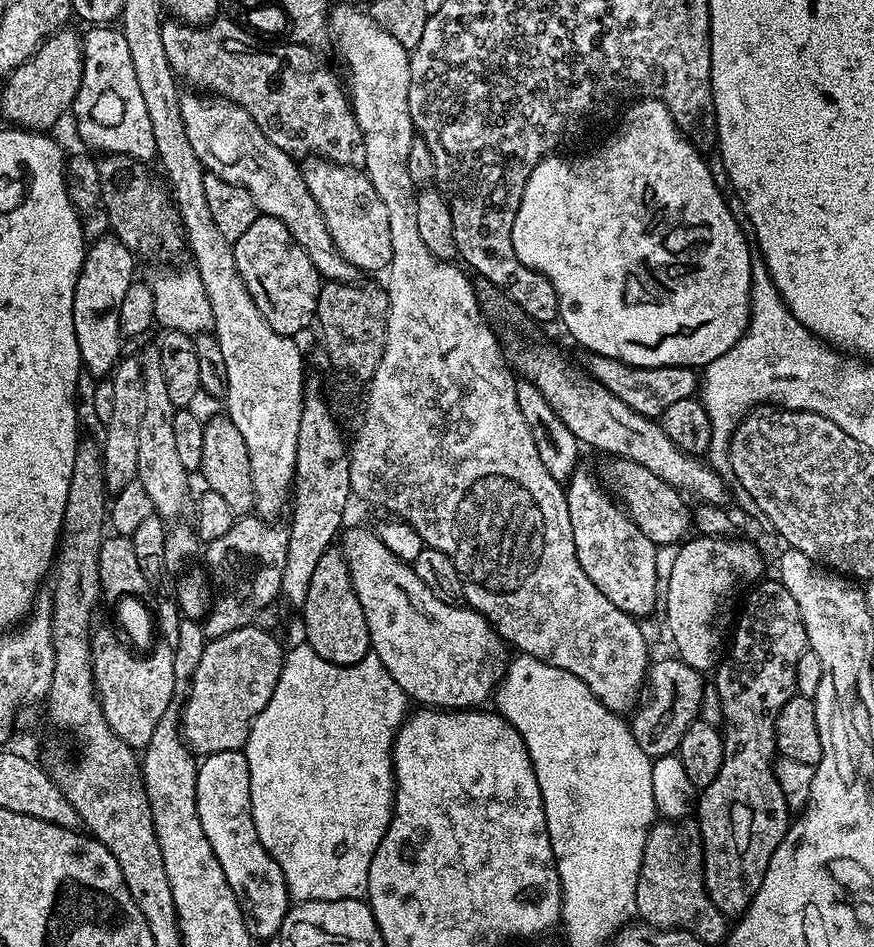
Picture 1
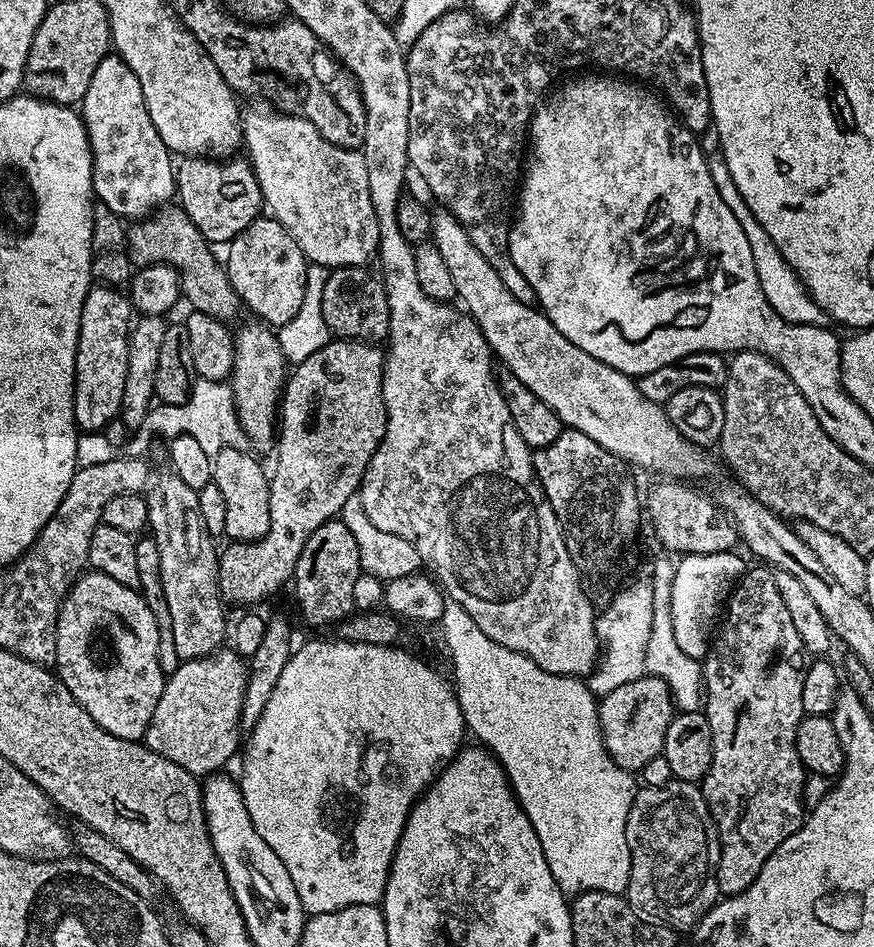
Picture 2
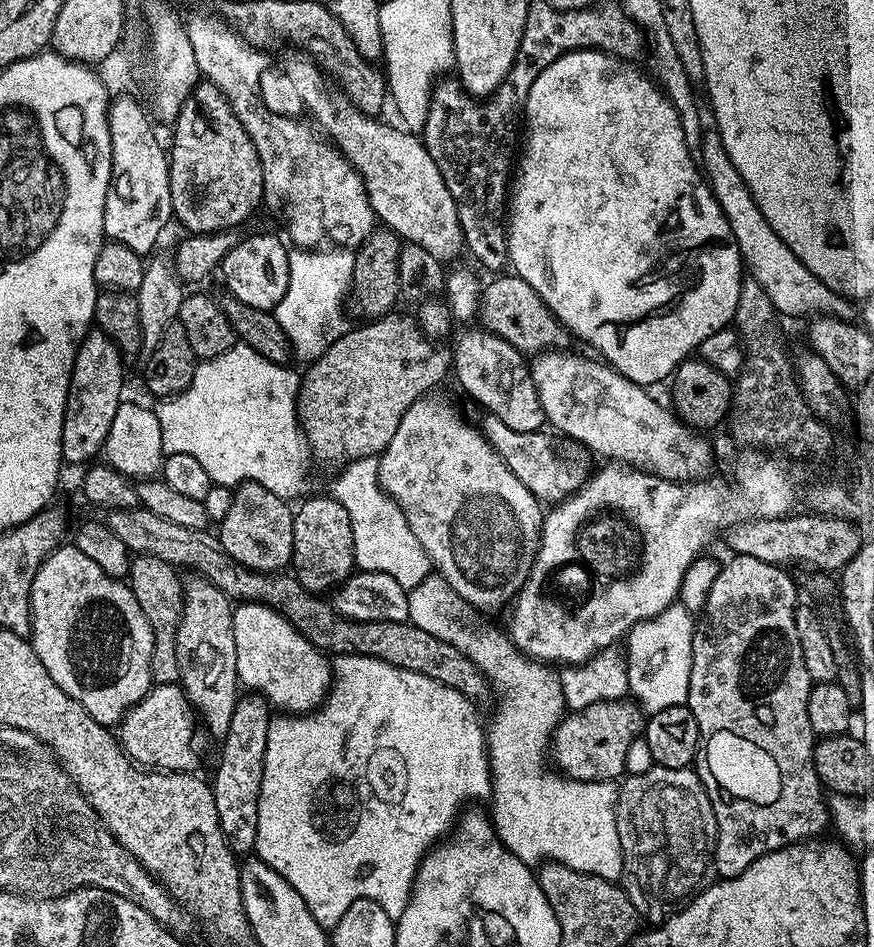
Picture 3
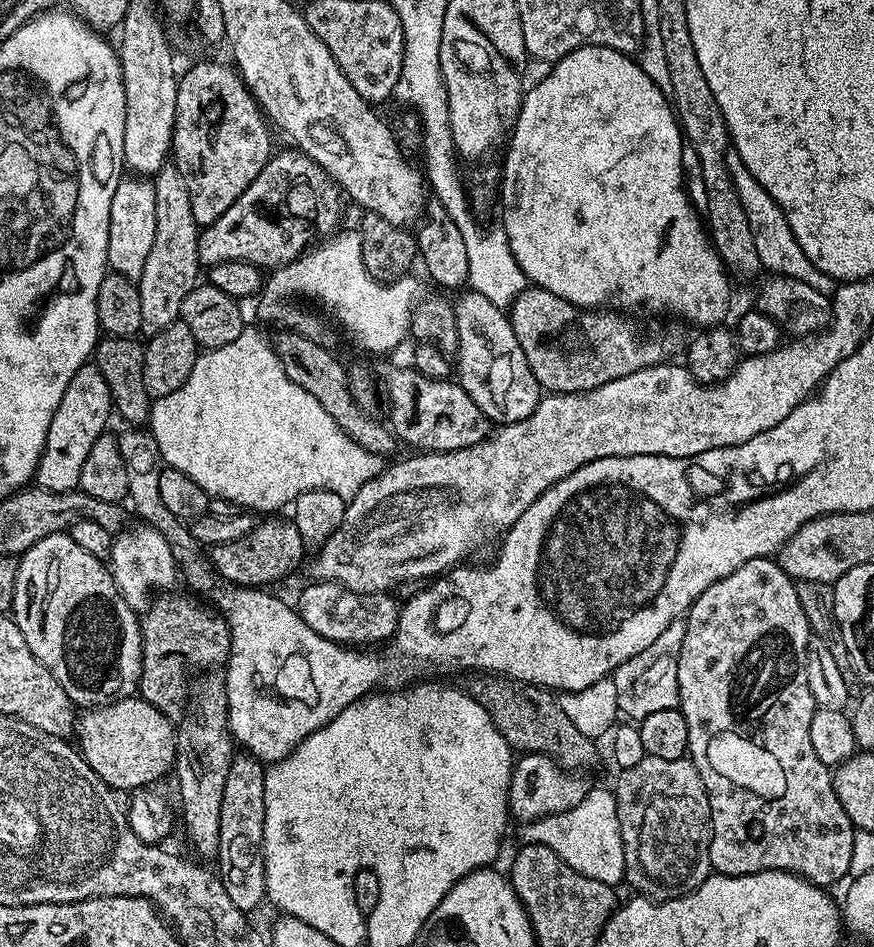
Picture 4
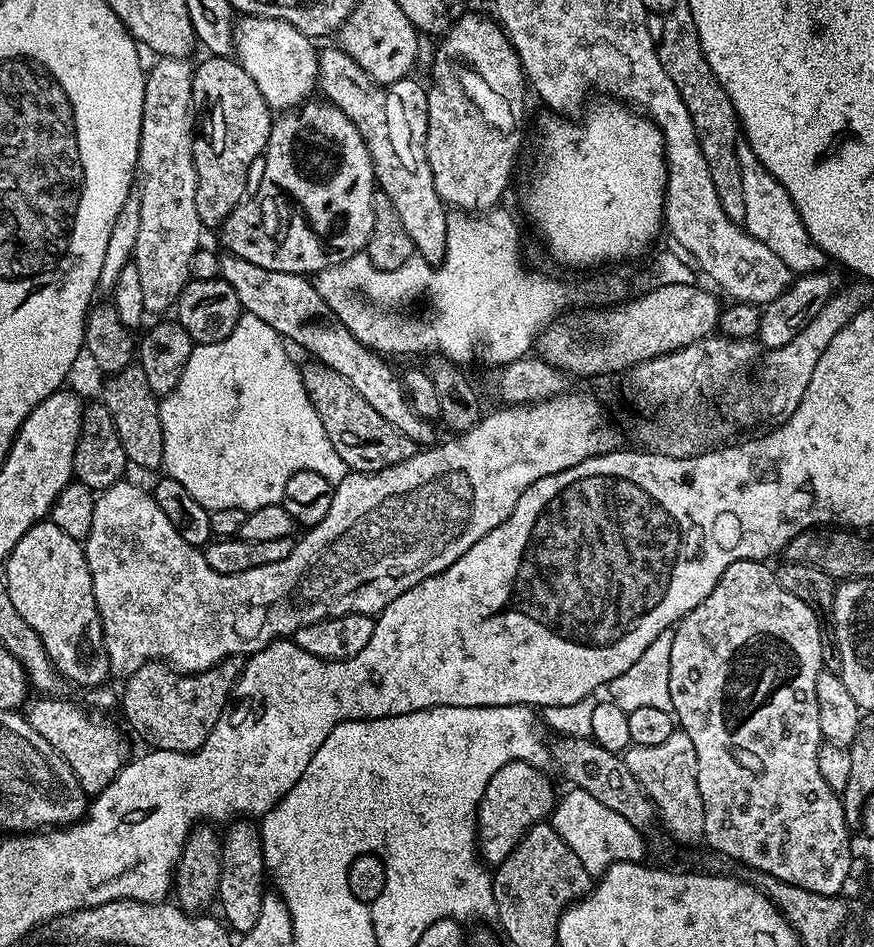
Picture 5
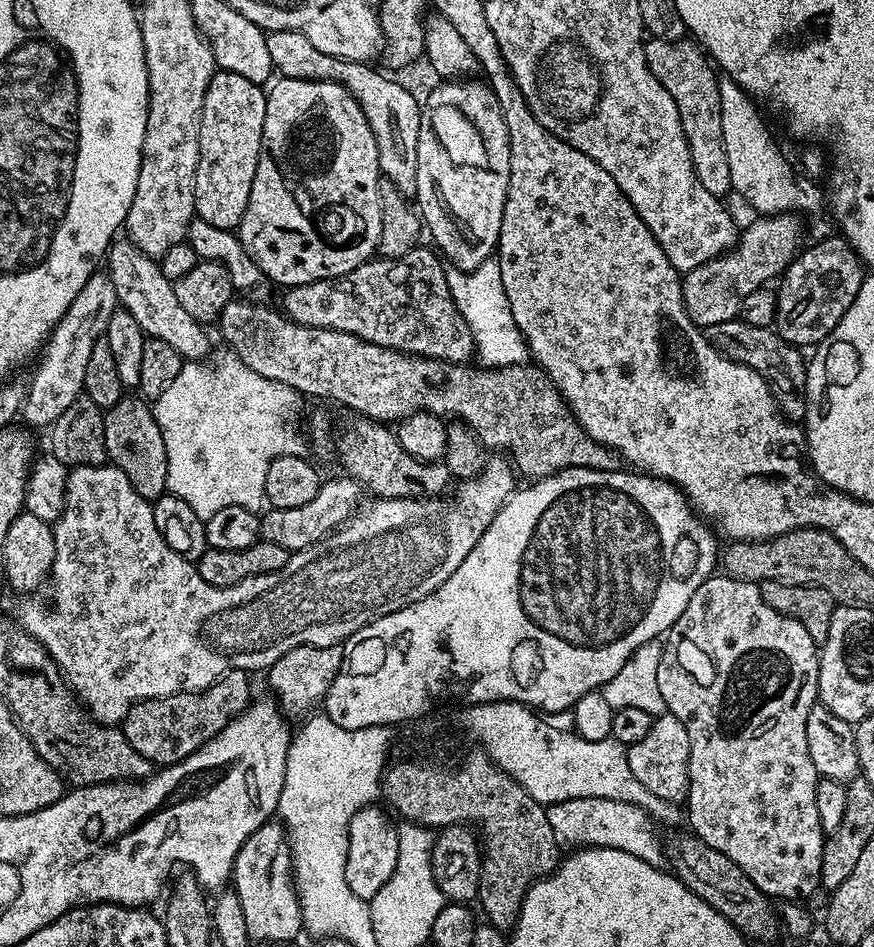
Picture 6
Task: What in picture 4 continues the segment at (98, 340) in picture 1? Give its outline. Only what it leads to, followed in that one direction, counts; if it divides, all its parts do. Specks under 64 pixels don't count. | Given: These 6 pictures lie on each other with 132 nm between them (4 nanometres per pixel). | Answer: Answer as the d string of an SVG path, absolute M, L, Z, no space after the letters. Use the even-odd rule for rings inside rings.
M92 362L83 364L78 374L70 378L70 386L66 386L66 394L62 394L62 402L58 402L54 422L50 422L50 430L46 434L46 446L36 467L35 483L51 492L70 492L79 489L82 466L90 454L90 446L94 446L94 442L98 442L100 435L109 427L108 415L111 417L113 412L110 386L106 386L106 378L102 378L102 370L98 370Z

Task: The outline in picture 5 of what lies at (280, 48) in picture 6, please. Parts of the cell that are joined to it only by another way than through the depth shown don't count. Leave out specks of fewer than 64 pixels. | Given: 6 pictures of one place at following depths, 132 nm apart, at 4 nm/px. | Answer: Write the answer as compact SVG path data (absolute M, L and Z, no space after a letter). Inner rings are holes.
M332 46L319 53L320 67L318 69L318 88L322 93L323 99L329 104L334 104L342 110L342 114L346 114L346 118L350 118L350 122L354 122L354 126L358 126L358 134L362 134L362 138L366 142L366 150L372 159L372 174L375 183L378 185L379 191L386 194L386 198L390 198L390 202L394 206L394 210L398 210L398 218L402 218L402 226L406 226L406 234L410 234L410 242L413 249L417 253L424 255L424 260L431 266L438 266L444 261L446 254L446 234L448 230L449 209L446 207L444 199L438 194L438 190L434 186L434 174L430 174L430 158L426 158L426 134L428 133L428 90L427 87L413 78L405 78L394 82L393 84L379 84L371 80L366 74L366 70L362 70L362 66L358 66L358 62L354 62L354 58L350 58L339 46Z

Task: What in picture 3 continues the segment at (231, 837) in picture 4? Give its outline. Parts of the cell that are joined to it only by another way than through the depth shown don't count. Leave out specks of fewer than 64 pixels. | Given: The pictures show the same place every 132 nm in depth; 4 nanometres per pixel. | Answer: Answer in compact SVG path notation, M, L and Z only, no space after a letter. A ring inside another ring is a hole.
M244 694L237 699L234 706L234 714L230 714L230 730L226 730L226 734L222 738L224 744L220 748L220 761L216 764L216 777L211 777L210 787L214 794L214 806L218 806L218 822L222 826L222 834L228 839L228 844L231 846L233 852L243 854L243 852L251 853L256 846L256 839L258 838L258 798L262 790L262 770L266 762L266 734L270 734L270 722L274 718L273 709L270 707L267 700L259 694Z

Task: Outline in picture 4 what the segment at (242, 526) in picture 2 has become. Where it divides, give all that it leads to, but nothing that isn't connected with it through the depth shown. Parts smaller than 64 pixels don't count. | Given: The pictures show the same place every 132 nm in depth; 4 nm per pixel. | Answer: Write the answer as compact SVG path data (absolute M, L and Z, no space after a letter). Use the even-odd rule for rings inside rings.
M264 518L257 523L256 529L246 536L238 538L238 542L221 544L219 548L211 553L210 560L218 575L229 584L237 586L270 586L279 580L284 580L304 560L306 545L302 542L302 534L298 534L298 526L291 519L272 520L276 518Z

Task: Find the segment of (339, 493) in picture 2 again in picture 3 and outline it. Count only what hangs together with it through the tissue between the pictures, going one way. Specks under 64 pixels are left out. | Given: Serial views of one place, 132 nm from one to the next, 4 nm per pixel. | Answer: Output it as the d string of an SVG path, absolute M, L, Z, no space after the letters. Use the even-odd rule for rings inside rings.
M515 274L497 275L480 289L479 323L487 332L510 342L518 351L525 354L539 354L569 347L570 333L561 320L548 307L542 298L521 276ZM497 279L497 280L496 280ZM396 315L369 319L361 328L349 327L342 338L307 365L308 373L303 373L300 393L296 395L296 416L311 455L313 452L318 459L336 465L367 456L379 457L390 446L390 438L394 438L402 414L410 410L415 400L427 397L435 384L442 383L447 376L449 379L453 371L452 348L428 337L417 324L415 315ZM532 352L532 353L531 353Z

